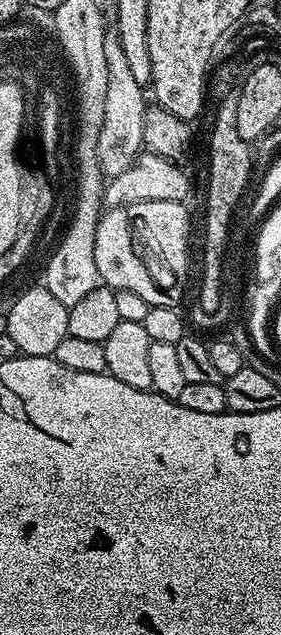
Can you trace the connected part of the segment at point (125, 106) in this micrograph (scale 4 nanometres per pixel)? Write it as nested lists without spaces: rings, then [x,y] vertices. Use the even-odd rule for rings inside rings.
[[[106,26],[103,54],[107,57],[107,102],[104,103],[103,127],[99,132],[98,161],[103,175],[112,177],[130,167],[143,150],[147,91],[141,83],[135,81],[135,77],[131,77],[127,57],[123,57],[123,45],[119,45],[116,26]]]

